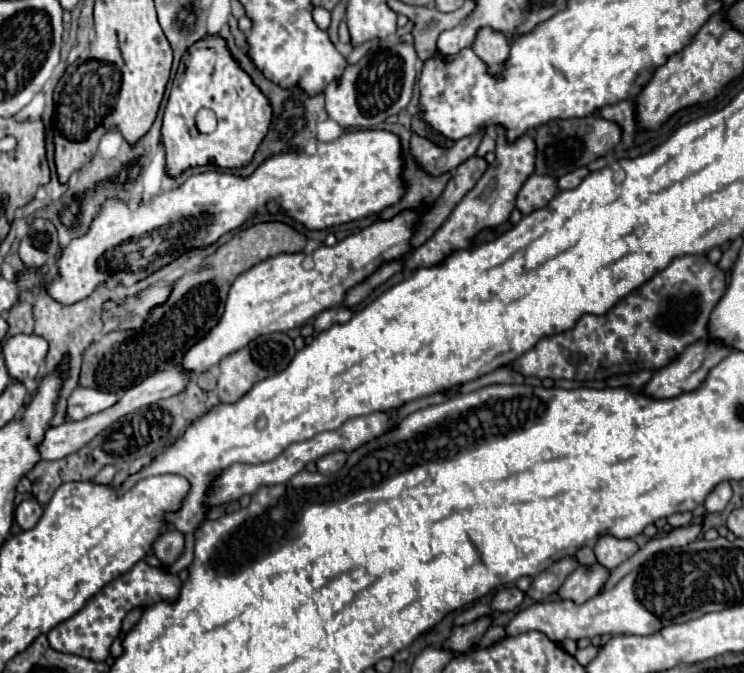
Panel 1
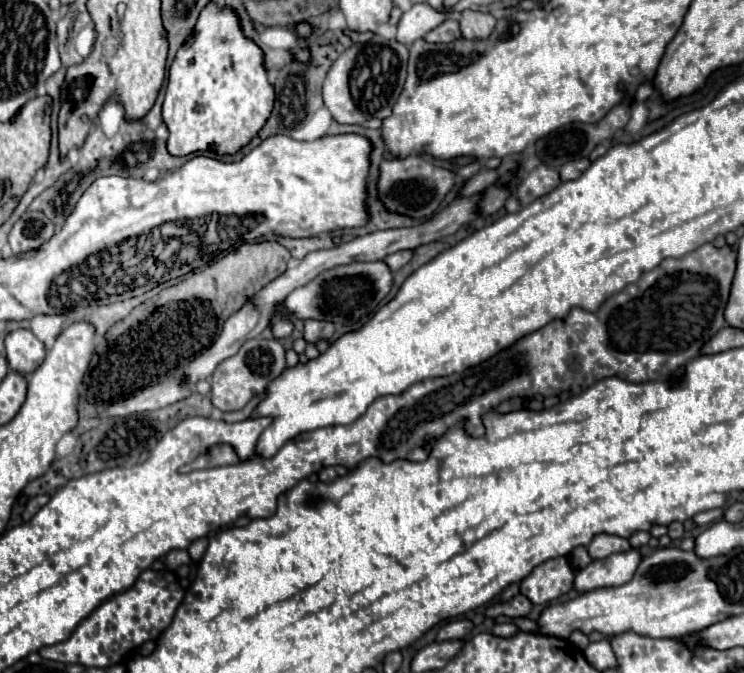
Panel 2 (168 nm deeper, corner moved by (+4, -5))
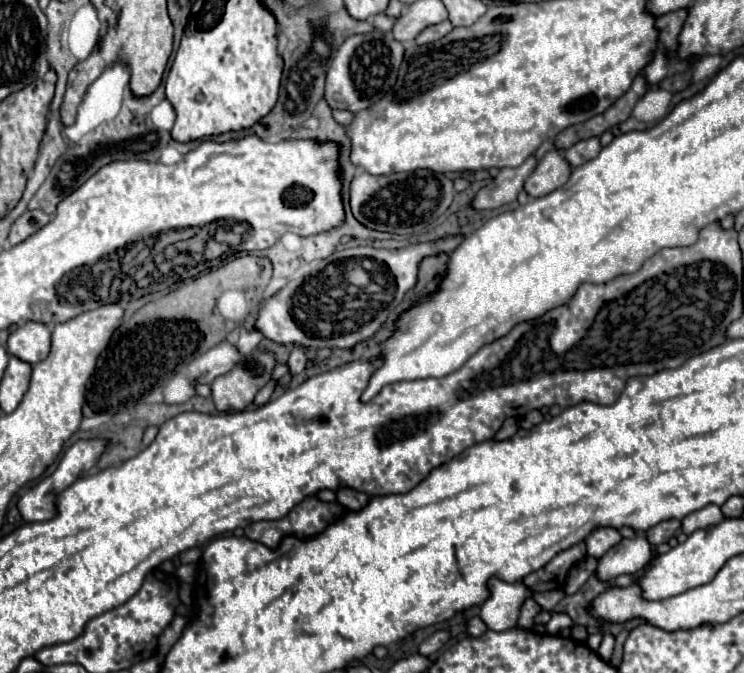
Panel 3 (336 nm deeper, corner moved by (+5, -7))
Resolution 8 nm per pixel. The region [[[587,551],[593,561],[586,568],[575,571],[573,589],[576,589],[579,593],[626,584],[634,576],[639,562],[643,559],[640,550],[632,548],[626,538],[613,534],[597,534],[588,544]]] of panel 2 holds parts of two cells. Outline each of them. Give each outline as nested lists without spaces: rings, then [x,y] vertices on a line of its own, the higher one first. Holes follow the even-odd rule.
[[[597,534],[596,537],[590,541],[587,546],[588,554],[593,560],[600,560],[607,558],[610,554],[622,553],[630,550],[628,540],[621,536],[614,536],[613,534]]]
[[[630,548],[626,552],[610,554],[607,558],[593,560],[586,568],[575,571],[573,589],[579,593],[586,593],[597,590],[597,588],[626,584],[634,576],[642,559],[640,550]]]

